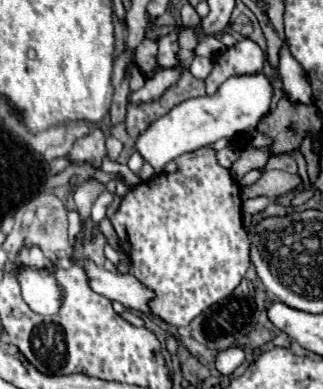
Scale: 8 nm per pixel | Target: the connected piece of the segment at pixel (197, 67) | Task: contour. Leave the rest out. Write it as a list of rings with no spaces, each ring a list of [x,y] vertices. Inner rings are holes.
[[[194,57],[194,61],[190,63],[188,69],[190,69],[190,73],[192,73],[194,77],[198,77],[198,79],[206,79],[208,73],[212,71],[212,61],[206,59],[206,57]]]

